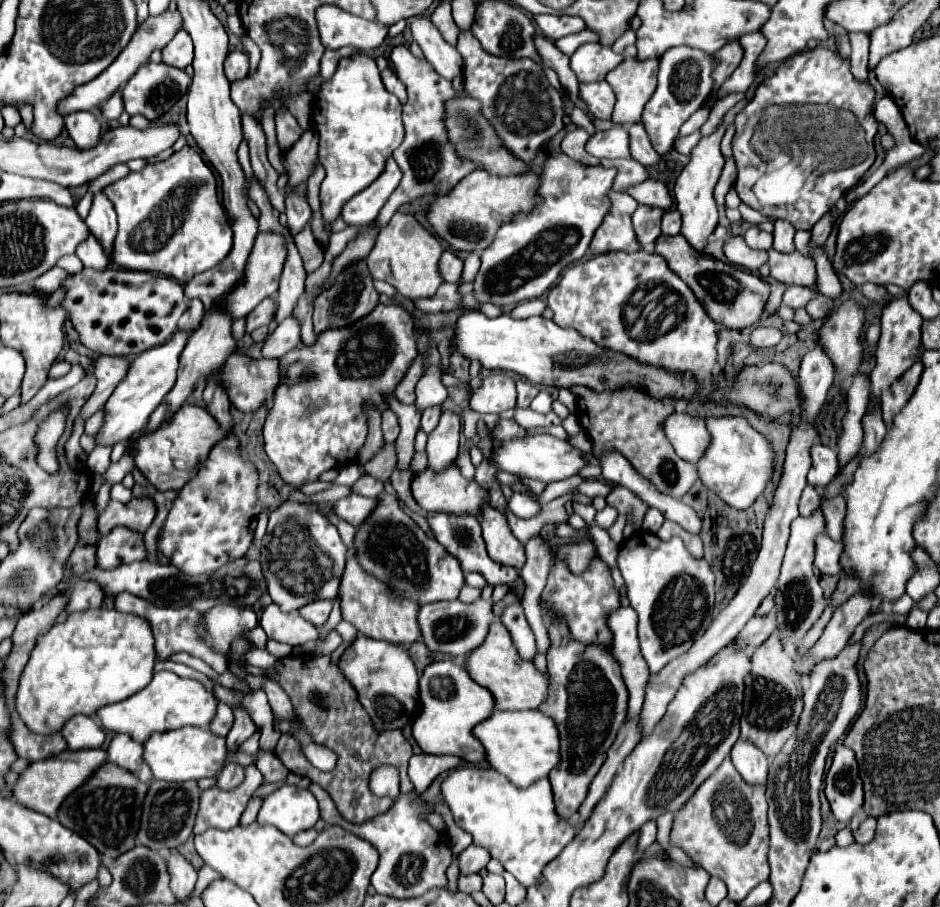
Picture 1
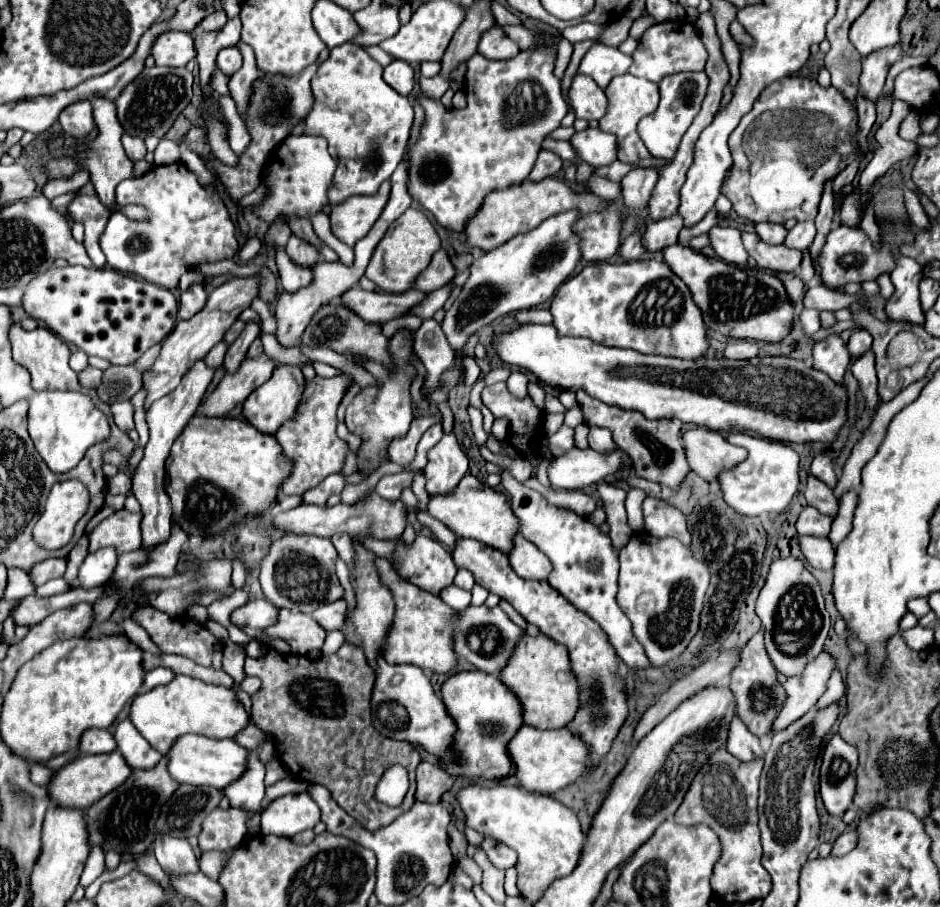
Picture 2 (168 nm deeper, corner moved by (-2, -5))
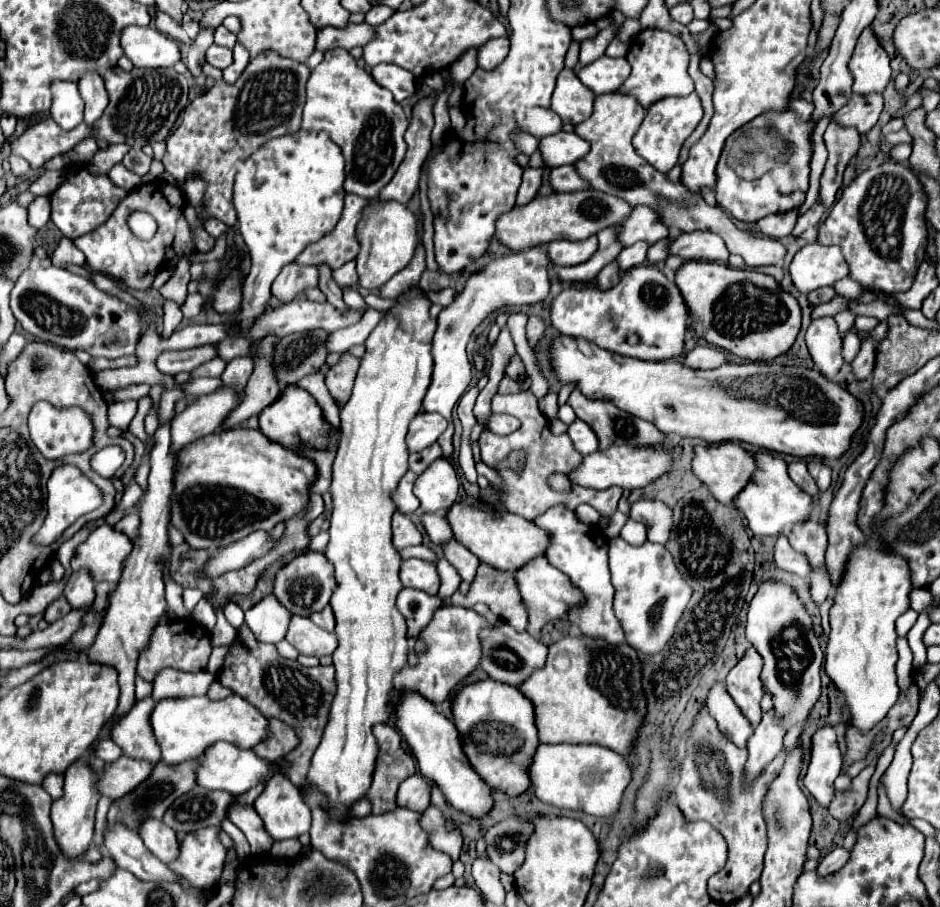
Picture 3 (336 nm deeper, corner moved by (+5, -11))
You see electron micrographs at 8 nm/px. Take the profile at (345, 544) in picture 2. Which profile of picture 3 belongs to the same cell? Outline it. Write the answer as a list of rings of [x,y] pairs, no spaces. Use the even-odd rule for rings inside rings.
[[[327,531],[321,532],[318,535],[312,537],[308,549],[313,551],[325,552],[328,541],[329,541],[328,532]]]

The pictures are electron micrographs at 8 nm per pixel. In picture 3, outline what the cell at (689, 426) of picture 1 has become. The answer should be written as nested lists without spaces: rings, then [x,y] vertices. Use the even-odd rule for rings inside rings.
[[[725,442],[725,444],[711,444],[711,446],[699,446],[695,448],[695,458],[693,458],[693,472],[695,476],[705,482],[711,490],[711,494],[721,502],[721,504],[731,504],[733,498],[747,486],[749,478],[753,478],[757,470],[757,462],[753,458],[753,452],[743,448],[737,442]]]

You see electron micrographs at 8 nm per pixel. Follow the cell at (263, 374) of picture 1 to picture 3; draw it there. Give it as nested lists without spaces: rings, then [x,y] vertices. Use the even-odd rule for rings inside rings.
[[[287,386],[281,398],[277,398],[271,406],[267,406],[259,414],[259,426],[267,438],[283,444],[293,452],[301,448],[325,450],[329,444],[339,444],[339,438],[341,438],[341,432],[329,424],[329,420],[323,416],[321,406],[315,402],[315,398],[297,386]]]

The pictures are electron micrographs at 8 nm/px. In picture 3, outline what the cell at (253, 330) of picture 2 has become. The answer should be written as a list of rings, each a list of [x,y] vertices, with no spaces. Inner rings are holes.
[[[299,130],[297,134],[271,138],[269,142],[265,142],[265,146],[255,150],[241,164],[235,176],[233,206],[237,212],[239,232],[253,262],[251,272],[245,278],[243,286],[243,310],[239,314],[239,322],[243,328],[249,326],[253,318],[265,312],[265,306],[271,298],[271,284],[279,276],[279,270],[291,264],[301,254],[301,250],[305,250],[305,246],[321,240],[339,222],[345,198],[343,182],[345,182],[345,160],[341,148],[325,132]]]

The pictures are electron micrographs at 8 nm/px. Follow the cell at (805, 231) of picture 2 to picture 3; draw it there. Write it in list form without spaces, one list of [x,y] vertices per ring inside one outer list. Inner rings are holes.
[[[817,196],[815,204],[813,204],[805,214],[801,214],[801,216],[797,218],[797,224],[795,224],[793,234],[795,234],[795,236],[801,236],[805,230],[819,226],[819,222],[821,222],[821,218],[823,218],[823,214],[825,214],[825,206],[821,204],[821,198]]]

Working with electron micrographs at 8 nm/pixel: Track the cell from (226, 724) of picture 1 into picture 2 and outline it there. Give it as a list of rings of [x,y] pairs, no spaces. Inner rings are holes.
[[[256,724],[244,726],[244,732],[240,732],[240,736],[234,736],[234,740],[236,740],[240,746],[248,748],[248,750],[256,750],[258,744],[260,744],[264,738],[266,738],[264,732],[262,732]]]

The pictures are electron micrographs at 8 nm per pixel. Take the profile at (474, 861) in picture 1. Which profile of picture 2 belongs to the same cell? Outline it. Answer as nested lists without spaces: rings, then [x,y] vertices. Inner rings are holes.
[[[484,838],[484,842],[480,846],[486,852],[488,860],[496,868],[506,870],[506,868],[512,868],[516,864],[516,852],[512,848],[508,848],[508,846],[504,846],[504,844],[500,844],[500,842],[492,840],[492,838]]]

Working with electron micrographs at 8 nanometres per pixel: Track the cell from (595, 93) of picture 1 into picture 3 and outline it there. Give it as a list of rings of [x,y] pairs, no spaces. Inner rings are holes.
[[[563,68],[557,76],[557,86],[551,98],[551,110],[561,116],[567,124],[579,124],[591,116],[595,94],[579,82],[577,74],[569,68]]]

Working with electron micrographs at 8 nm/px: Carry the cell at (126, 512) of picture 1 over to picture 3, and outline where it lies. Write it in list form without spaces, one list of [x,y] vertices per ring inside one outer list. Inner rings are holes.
[[[101,524],[83,544],[79,544],[75,556],[71,558],[71,568],[73,572],[85,568],[93,576],[93,582],[117,584],[123,562],[131,550],[133,544],[125,534],[117,532],[109,524]]]

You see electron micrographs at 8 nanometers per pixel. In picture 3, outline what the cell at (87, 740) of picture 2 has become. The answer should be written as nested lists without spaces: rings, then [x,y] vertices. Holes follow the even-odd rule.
[[[103,740],[97,746],[97,756],[105,762],[115,762],[119,756],[123,756],[123,750],[113,740]]]

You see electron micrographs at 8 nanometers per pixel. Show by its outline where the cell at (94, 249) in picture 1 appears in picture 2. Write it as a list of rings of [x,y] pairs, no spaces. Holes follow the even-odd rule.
[[[90,182],[86,186],[82,186],[76,200],[70,202],[68,214],[72,220],[78,220],[86,226],[84,248],[86,248],[94,268],[104,268],[106,256],[100,247],[100,232],[104,232],[106,222],[108,222],[112,212],[98,200]]]

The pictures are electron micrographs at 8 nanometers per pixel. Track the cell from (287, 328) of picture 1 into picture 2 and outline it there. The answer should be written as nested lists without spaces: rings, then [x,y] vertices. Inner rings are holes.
[[[260,354],[256,358],[246,358],[236,374],[226,374],[218,388],[202,402],[202,414],[204,416],[224,416],[234,406],[242,404],[244,398],[262,386],[266,380],[270,380],[272,372],[276,368],[276,360]]]

